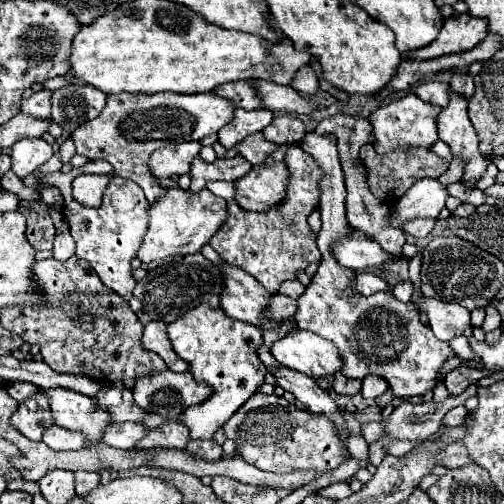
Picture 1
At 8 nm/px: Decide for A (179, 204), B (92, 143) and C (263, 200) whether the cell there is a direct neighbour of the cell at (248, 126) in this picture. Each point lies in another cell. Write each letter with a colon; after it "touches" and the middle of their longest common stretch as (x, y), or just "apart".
A: apart
B: touches (228, 122)
C: apart

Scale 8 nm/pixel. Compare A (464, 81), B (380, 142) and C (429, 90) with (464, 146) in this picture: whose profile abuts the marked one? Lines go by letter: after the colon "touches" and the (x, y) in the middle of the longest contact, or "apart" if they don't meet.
A: touches (459, 93)
B: touches (436, 122)
C: touches (448, 100)

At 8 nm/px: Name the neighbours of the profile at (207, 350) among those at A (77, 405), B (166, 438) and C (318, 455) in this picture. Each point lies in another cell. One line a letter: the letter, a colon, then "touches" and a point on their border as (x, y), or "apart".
A: apart
B: touches (187, 429)
C: touches (238, 408)

